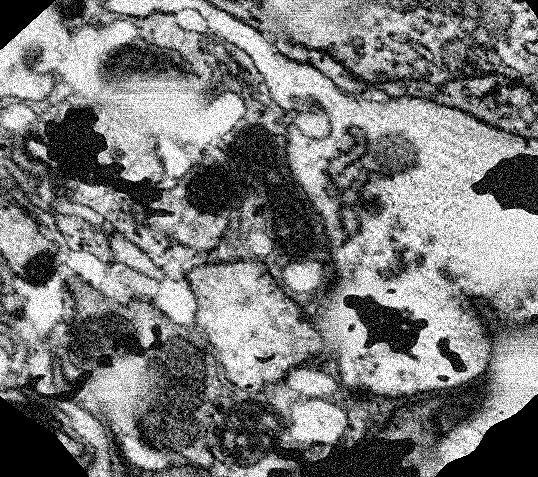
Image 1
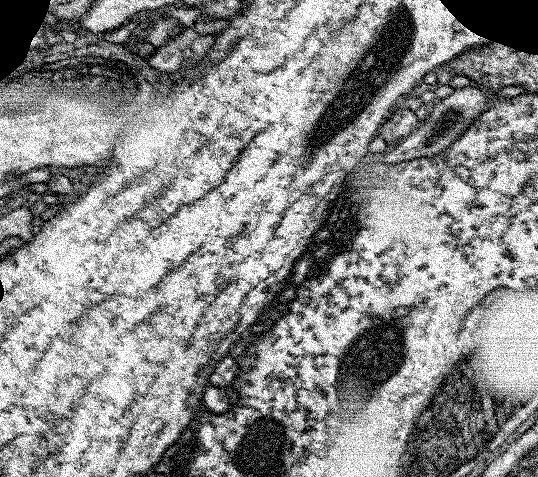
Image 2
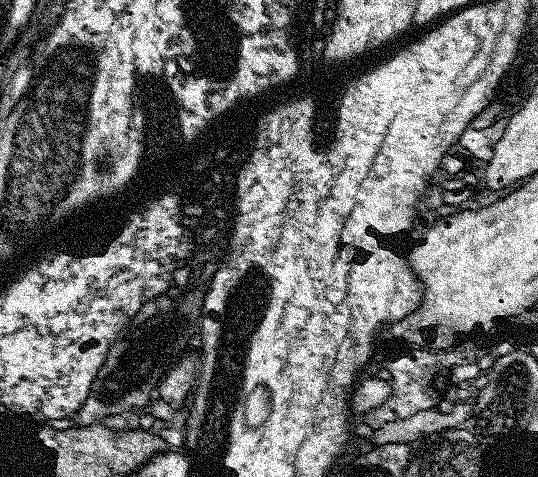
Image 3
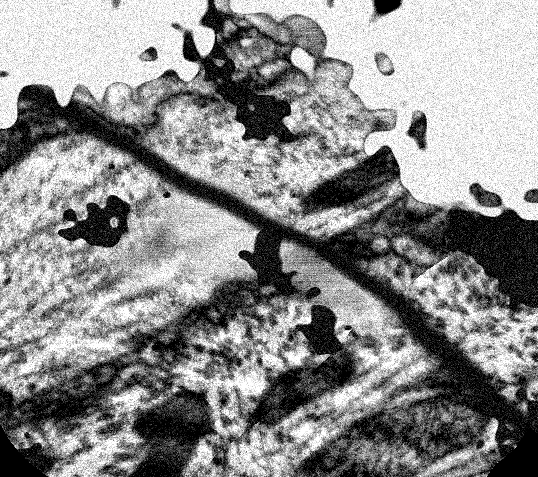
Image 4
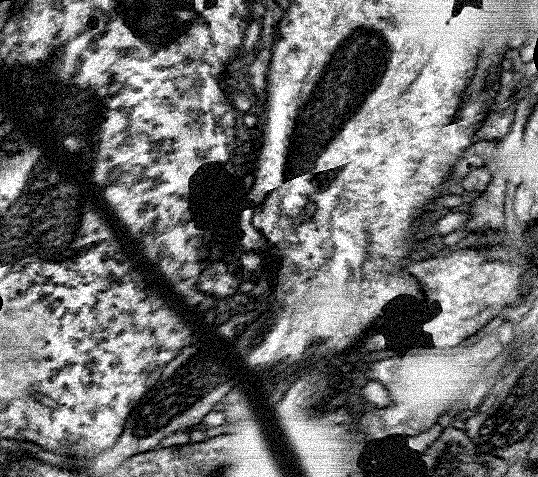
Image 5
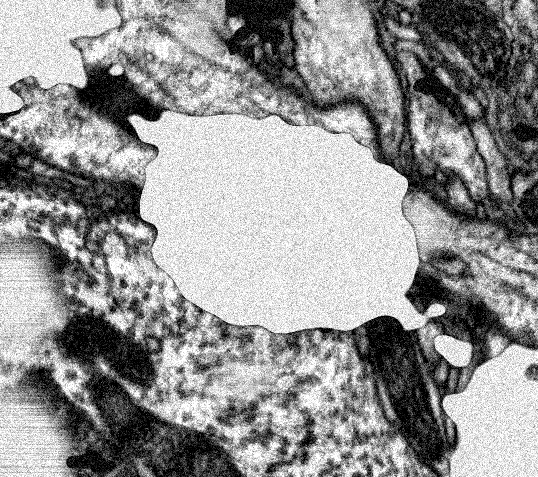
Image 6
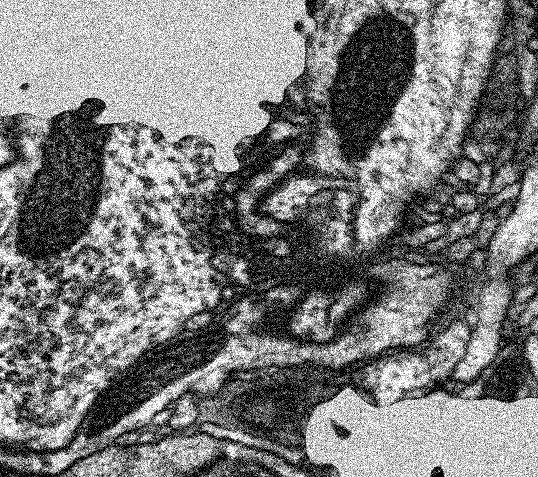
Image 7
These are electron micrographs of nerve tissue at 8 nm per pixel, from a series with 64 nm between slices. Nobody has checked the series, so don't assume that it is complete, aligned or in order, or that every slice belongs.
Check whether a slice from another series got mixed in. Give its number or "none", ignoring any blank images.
1

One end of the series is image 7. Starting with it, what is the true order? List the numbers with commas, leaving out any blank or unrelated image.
7, 5, 6, 3, 4, 2

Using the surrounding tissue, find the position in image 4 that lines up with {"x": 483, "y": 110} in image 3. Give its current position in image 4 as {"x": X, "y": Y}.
{"x": 48, "y": 144}

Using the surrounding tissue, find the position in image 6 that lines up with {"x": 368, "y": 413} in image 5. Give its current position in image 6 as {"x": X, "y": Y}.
{"x": 460, "y": 192}

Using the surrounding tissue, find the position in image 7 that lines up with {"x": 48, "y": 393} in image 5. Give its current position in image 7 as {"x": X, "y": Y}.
{"x": 11, "y": 392}

